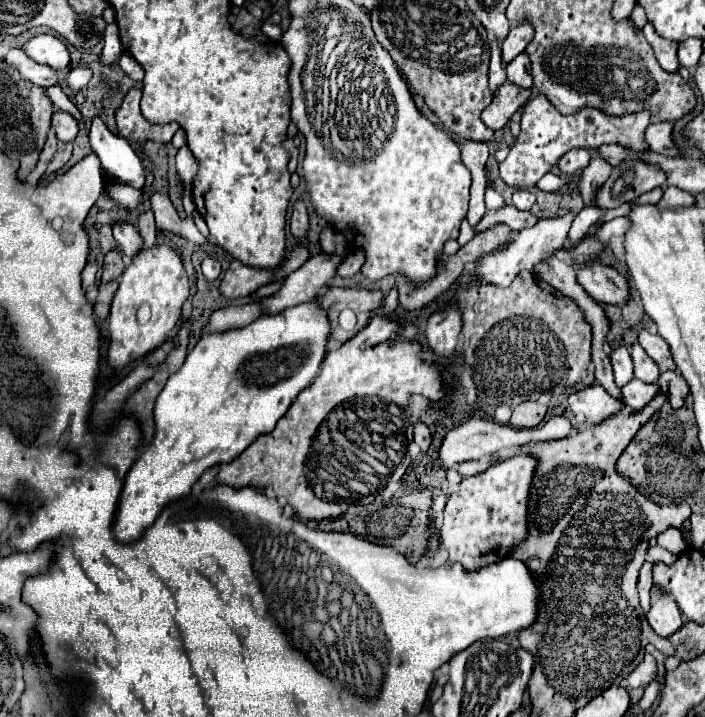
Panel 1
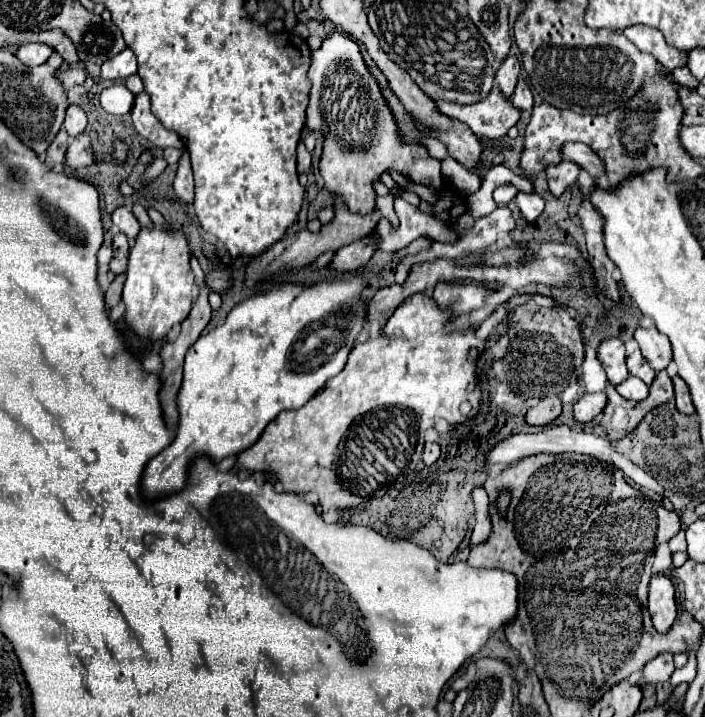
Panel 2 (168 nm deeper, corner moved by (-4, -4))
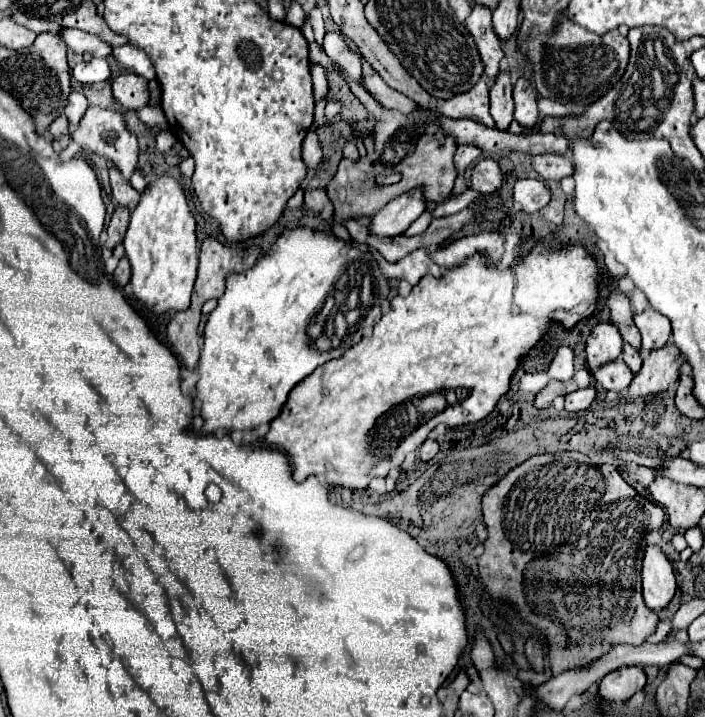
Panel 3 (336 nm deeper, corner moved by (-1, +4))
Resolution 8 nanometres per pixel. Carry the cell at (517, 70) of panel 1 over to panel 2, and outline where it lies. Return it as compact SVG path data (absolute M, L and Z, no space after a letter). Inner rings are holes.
M520 79L518 85L516 85L516 91L512 95L512 105L520 111L520 113L530 113L532 111L532 105L534 105L534 99L532 99L532 91L530 87Z

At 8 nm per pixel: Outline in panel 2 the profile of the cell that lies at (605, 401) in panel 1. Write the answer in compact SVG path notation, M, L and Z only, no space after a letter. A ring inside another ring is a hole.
M586 393L574 405L574 419L580 423L592 421L606 407L606 393Z

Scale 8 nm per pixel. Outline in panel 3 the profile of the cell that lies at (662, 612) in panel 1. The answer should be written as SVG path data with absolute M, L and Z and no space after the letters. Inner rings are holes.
M649 545L643 557L643 597L651 611L661 611L675 595L675 573L657 545Z

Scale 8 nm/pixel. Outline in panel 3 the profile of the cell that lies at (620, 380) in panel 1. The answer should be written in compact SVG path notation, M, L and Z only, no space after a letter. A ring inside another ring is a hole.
M599 323L587 339L587 365L591 371L621 357L623 339L613 323Z

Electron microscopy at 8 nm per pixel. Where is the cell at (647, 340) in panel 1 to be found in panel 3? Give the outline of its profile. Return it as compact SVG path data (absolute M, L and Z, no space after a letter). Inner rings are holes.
M649 307L643 313L637 313L635 325L643 337L643 343L641 343L643 355L651 353L653 349L661 349L667 345L669 335L671 335L671 323L667 317L663 317L655 309Z

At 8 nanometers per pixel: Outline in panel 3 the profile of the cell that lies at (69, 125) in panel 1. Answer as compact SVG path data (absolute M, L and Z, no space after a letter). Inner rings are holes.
M73 91L73 93L69 95L69 103L67 103L67 107L65 107L65 117L69 119L71 125L77 125L77 123L81 121L81 117L85 115L87 107L89 107L89 105L87 105L85 95Z

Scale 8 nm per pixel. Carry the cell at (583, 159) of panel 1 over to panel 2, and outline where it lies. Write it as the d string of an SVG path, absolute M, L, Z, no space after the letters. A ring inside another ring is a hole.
M560 161L558 165L548 165L546 167L546 179L548 179L550 193L554 197L560 197L576 181L578 173L580 173L580 167L572 165L568 161Z

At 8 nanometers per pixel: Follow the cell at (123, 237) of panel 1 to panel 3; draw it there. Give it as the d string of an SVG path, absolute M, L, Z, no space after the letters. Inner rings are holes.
M109 165L109 177L111 177L111 189L113 189L113 199L117 201L119 207L127 207L133 209L137 205L137 201L141 199L141 195L121 177L121 173Z

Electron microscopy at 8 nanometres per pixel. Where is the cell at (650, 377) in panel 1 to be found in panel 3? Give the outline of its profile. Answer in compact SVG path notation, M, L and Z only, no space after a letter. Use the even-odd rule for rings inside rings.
M625 343L623 345L623 361L629 365L629 369L633 373L637 373L641 369L641 365L643 365L643 355L639 353L639 349L635 349L633 345Z

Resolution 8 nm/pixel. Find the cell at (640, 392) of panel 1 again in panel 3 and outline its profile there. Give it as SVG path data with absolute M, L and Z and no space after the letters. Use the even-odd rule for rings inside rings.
M613 361L613 363L607 363L603 367L599 367L597 371L593 371L593 377L599 385L603 385L605 391L617 391L617 393L623 393L631 381L633 381L633 371L621 361Z

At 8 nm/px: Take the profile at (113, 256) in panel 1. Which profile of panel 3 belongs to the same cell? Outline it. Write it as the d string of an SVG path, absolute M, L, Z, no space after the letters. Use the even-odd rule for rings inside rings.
M117 207L109 221L109 227L107 227L107 241L105 241L107 249L113 249L123 241L127 225L129 225L129 209Z

